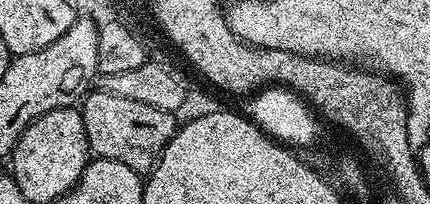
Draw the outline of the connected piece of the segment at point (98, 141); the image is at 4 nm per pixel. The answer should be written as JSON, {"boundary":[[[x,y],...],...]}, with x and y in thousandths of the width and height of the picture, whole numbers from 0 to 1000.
{"boundary":[[[226,431],[188,485],[186,534],[212,760],[298,804],[298,824],[333,863],[356,833],[409,632],[405,559],[372,549],[372,529],[344,529],[344,510],[316,510],[316,490],[260,471]]]}

